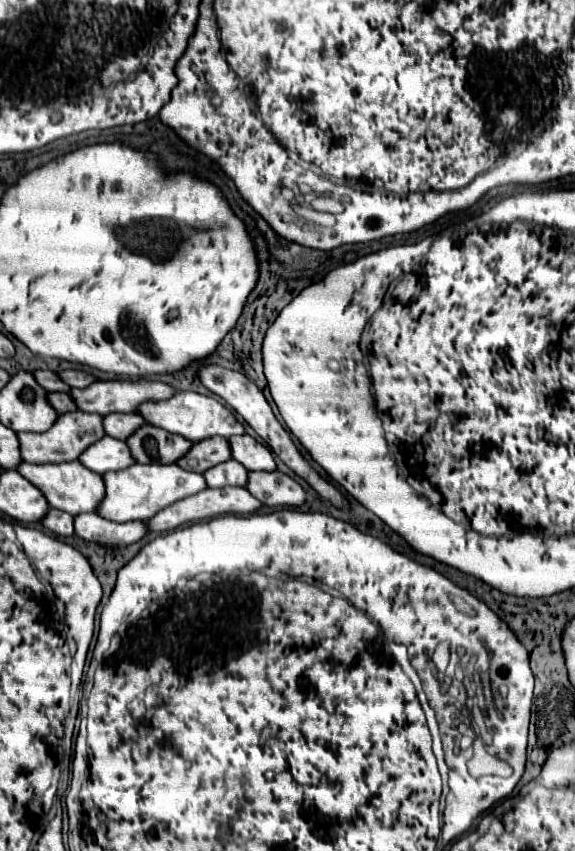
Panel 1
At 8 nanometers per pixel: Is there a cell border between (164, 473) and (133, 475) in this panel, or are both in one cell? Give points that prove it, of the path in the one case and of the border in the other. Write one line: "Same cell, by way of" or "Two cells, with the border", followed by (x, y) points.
Same cell, by way of (143, 480)

